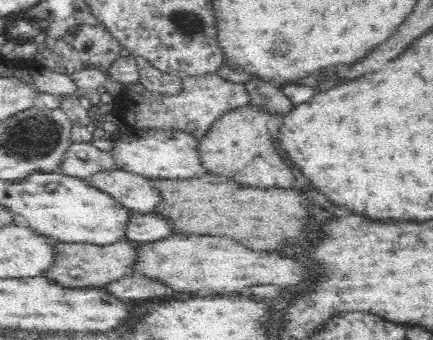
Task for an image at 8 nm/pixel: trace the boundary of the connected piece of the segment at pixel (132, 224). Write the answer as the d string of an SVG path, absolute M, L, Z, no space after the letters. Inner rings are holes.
M132 213L132 217L124 228L122 238L132 244L157 241L173 233L168 226L166 220L161 220L155 214Z

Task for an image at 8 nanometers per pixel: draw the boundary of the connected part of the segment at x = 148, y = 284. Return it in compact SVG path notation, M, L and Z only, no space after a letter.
M130 273L102 286L108 295L126 302L164 296L166 287L158 281Z

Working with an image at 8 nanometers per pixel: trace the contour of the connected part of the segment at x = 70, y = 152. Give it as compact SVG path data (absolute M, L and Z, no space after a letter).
M72 142L65 152L60 168L65 175L85 179L95 171L110 170L115 166L108 151L100 150L91 143Z

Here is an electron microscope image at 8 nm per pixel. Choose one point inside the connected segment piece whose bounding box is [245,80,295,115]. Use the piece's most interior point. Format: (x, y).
(262, 94)

